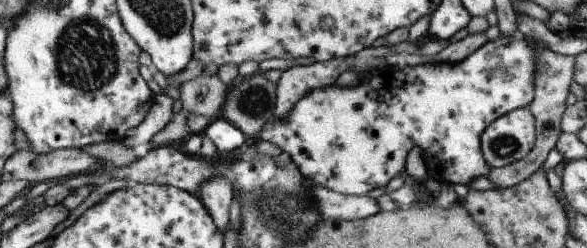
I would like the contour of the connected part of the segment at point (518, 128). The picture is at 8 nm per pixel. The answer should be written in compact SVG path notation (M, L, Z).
M527 107L496 118L479 136L481 154L490 168L501 168L521 160L534 145L534 118Z

